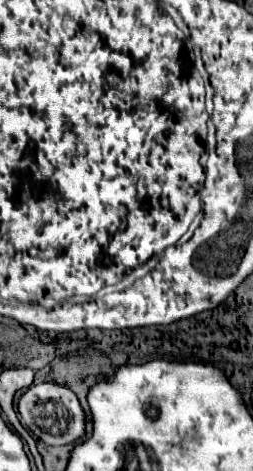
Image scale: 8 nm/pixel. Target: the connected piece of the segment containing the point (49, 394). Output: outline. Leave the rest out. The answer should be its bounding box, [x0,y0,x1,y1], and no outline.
[17,383,85,445]

